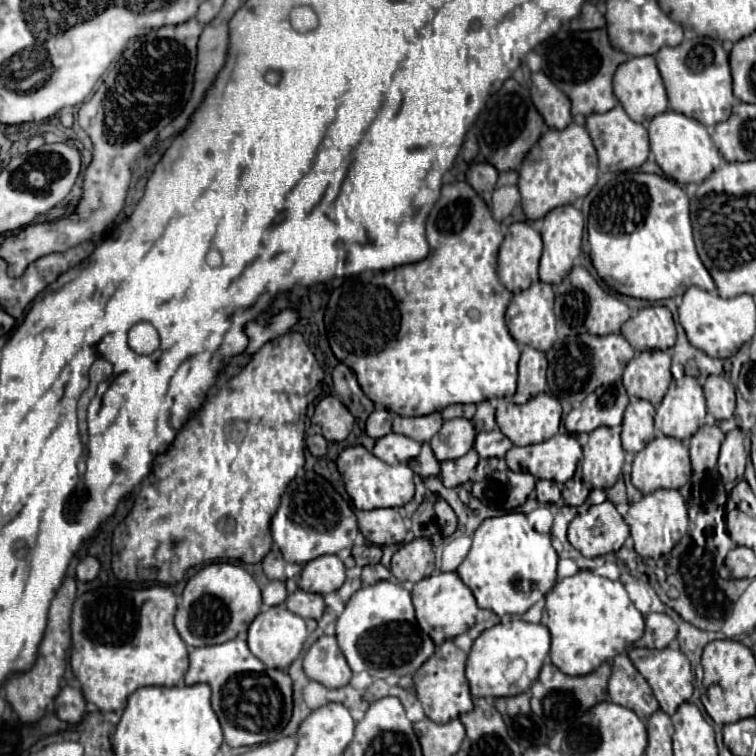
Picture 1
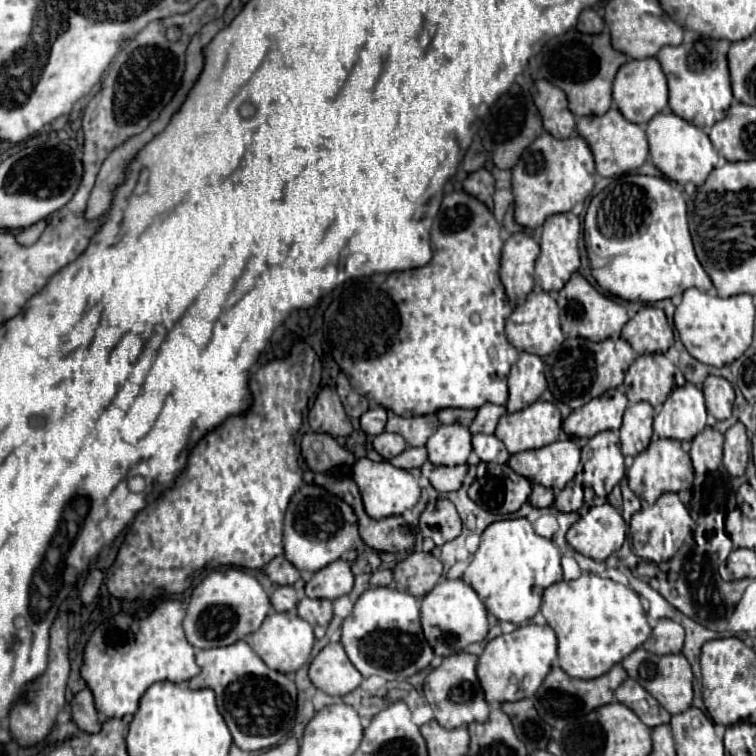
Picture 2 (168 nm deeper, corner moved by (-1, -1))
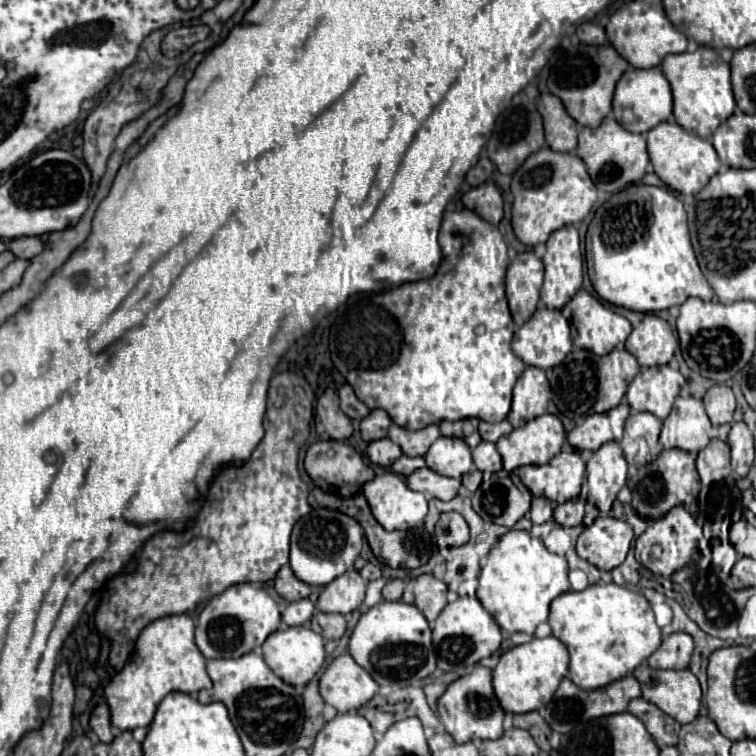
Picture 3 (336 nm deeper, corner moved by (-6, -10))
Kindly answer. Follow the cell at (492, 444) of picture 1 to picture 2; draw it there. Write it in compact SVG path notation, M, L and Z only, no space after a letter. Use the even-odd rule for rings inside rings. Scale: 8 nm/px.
M472 435L472 447L484 463L506 463L510 457L504 443L496 435Z

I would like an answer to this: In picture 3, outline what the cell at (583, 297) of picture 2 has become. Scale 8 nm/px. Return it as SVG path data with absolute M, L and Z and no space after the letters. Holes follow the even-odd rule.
M585 288L579 290L579 294L575 294L575 298L571 298L571 302L561 310L563 316L567 318L569 326L571 326L571 338L573 338L573 344L577 348L585 348L585 350L591 350L593 354L597 356L603 356L603 354L609 354L613 348L625 344L627 336L631 334L631 322L609 310L607 306L603 306L597 298L593 298Z

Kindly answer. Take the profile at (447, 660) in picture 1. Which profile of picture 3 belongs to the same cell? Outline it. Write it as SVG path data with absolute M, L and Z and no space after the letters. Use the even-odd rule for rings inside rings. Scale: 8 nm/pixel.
M477 664L469 674L457 678L447 686L443 696L437 702L439 718L445 730L455 738L455 742L469 742L469 740L495 740L503 734L503 708L493 694L491 686L491 670Z

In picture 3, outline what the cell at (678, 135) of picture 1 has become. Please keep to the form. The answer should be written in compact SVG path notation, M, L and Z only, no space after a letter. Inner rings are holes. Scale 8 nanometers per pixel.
M675 122L657 124L647 134L647 150L649 150L651 164L655 168L655 174L667 186L671 186L671 190L681 192L683 196L699 194L699 190L703 190L703 186L707 186L711 176L715 176L723 166L725 167L725 164L717 158L715 148L711 146L709 140L705 140L697 134L689 134Z

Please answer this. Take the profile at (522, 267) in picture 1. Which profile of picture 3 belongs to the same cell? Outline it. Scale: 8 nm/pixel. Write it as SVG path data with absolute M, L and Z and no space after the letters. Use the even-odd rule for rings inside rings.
M521 252L507 268L507 300L513 322L523 326L539 304L543 262L533 252Z

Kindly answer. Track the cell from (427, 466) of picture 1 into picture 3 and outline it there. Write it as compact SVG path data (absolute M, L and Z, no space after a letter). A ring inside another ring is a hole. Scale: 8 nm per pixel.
M403 454L391 468L393 468L393 472L397 472L401 476L411 476L415 470L419 470L423 466L425 466L425 458L411 458L411 456Z

